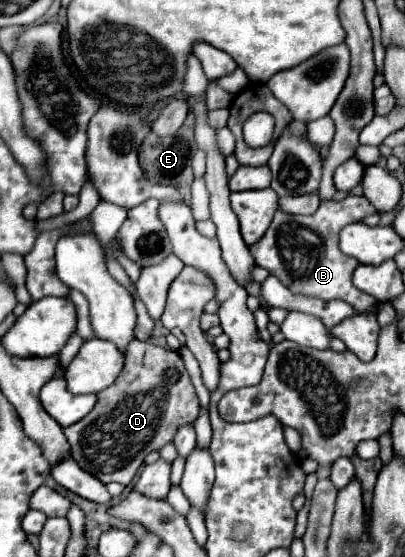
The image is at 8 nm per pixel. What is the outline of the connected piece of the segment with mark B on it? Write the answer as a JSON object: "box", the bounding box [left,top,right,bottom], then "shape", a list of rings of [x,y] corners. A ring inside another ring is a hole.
{"box":[250,194,376,310],"shape":[[[348,194],[344,200],[322,202],[320,208],[310,216],[288,214],[276,210],[272,226],[266,234],[250,246],[258,266],[266,268],[272,276],[282,280],[292,292],[318,296],[322,300],[344,300],[358,310],[370,308],[376,300],[362,300],[364,292],[352,284],[352,274],[358,268],[358,260],[346,256],[338,248],[338,234],[346,224],[362,222],[366,216],[374,214],[374,206],[364,196]]]}

